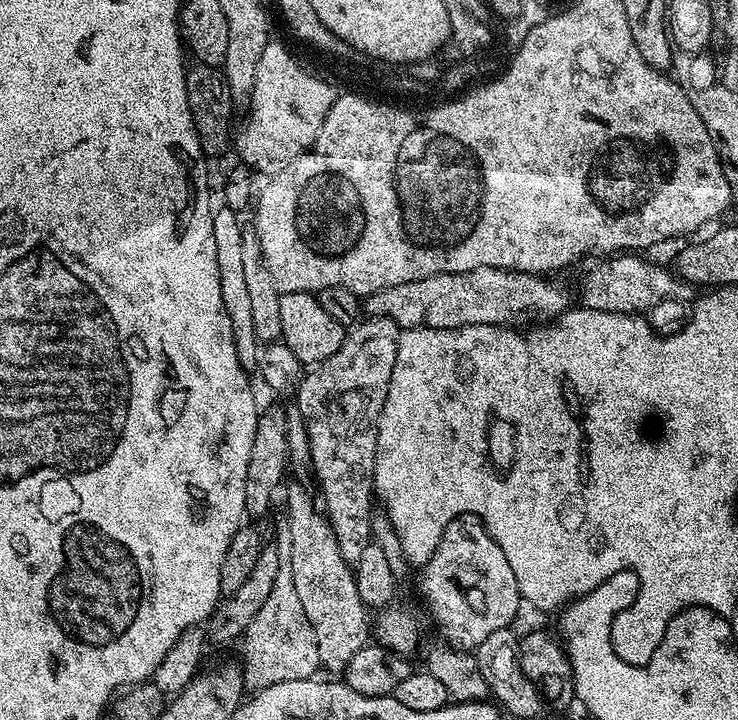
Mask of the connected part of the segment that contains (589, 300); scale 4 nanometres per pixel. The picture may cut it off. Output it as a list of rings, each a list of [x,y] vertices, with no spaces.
[[[616,254],[603,262],[596,262],[593,268],[588,268],[580,276],[580,300],[583,307],[603,312],[630,312],[633,314],[647,313],[647,308],[656,308],[663,300],[688,300],[694,292],[693,285],[680,279],[675,271],[659,268],[648,260],[639,260],[636,254]]]

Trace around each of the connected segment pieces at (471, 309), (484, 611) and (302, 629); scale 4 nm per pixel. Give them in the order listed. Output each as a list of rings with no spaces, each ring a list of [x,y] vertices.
[[[479,268],[458,274],[438,274],[414,282],[402,282],[393,288],[375,292],[372,296],[365,296],[362,300],[362,308],[368,316],[390,318],[402,330],[405,328],[465,328],[471,324],[532,326],[537,322],[555,321],[570,307],[567,290],[559,288],[552,280],[555,279],[531,272],[511,272],[505,268]]]
[[[472,518],[449,522],[434,554],[419,572],[420,592],[428,603],[428,612],[445,636],[441,637],[453,648],[475,650],[482,638],[509,627],[522,605],[518,578],[514,578],[502,546]]]
[[[280,530],[274,540],[281,559],[278,578],[274,578],[274,590],[270,590],[270,595],[262,602],[258,614],[254,614],[254,622],[250,622],[246,633],[248,653],[244,656],[244,664],[242,663],[242,675],[245,689],[248,690],[269,688],[278,682],[310,680],[322,668],[314,629],[306,618],[294,586],[294,578],[291,577],[291,562],[288,561],[291,550],[290,534],[286,530]]]

